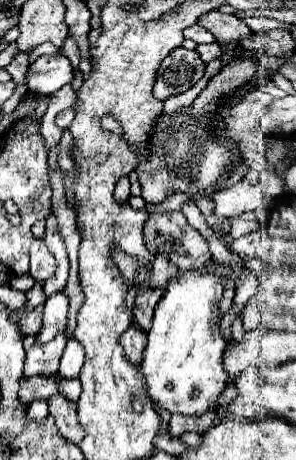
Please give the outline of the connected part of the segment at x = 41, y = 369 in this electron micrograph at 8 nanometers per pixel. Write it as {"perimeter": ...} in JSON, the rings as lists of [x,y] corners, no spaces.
{"perimeter":[[[64,330],[46,344],[34,344],[26,350],[26,364],[24,364],[24,376],[36,376],[36,374],[56,374],[60,356],[66,346],[66,334]]]}

